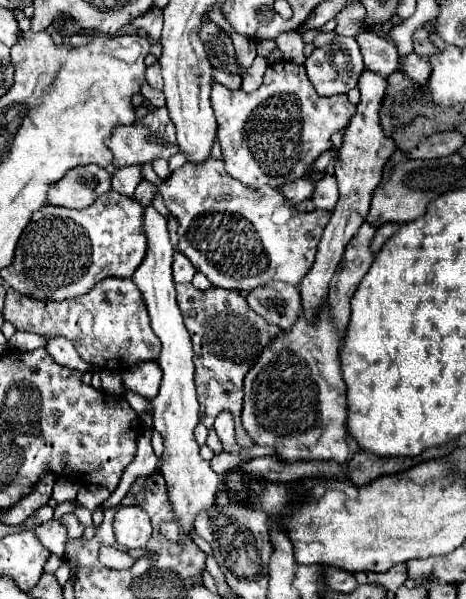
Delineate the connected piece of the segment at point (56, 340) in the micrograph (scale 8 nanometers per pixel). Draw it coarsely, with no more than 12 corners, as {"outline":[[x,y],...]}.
{"outline":[[47,339],[47,353],[65,367],[89,371],[69,339]]}

